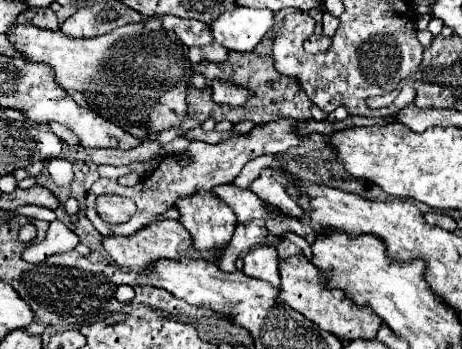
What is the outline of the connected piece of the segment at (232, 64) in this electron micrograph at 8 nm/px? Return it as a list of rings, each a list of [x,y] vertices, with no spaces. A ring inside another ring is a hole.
[[[268,36],[264,42],[260,42],[252,52],[230,52],[230,58],[222,64],[214,64],[214,62],[200,62],[196,66],[198,72],[202,72],[206,76],[206,90],[198,92],[198,94],[188,94],[188,120],[186,124],[182,124],[180,128],[188,130],[194,126],[200,126],[204,120],[214,118],[216,122],[220,120],[252,120],[254,124],[264,124],[282,118],[296,118],[296,120],[308,120],[310,118],[310,98],[306,96],[306,92],[302,90],[300,82],[296,78],[284,76],[274,68],[268,68],[266,72],[266,62],[272,62],[272,44],[274,44],[274,36]],[[210,80],[228,80],[228,82],[236,82],[242,86],[248,86],[250,90],[254,90],[254,96],[250,98],[250,104],[246,104],[244,108],[228,108],[228,106],[218,106],[210,100]]]

